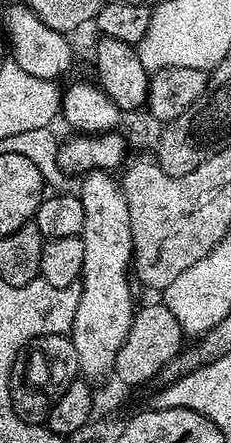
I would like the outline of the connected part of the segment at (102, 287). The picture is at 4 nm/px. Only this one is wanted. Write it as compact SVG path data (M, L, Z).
M107 170L88 172L82 177L83 189L77 192L81 206L85 206L82 234L85 262L79 284L81 302L77 302L77 314L69 335L77 350L80 373L91 382L103 380L114 373L117 350L121 350L121 342L125 342L125 334L129 334L131 320L137 311L137 303L131 297L132 277L129 275L135 254L129 202L125 202L122 183L111 176L114 175Z

